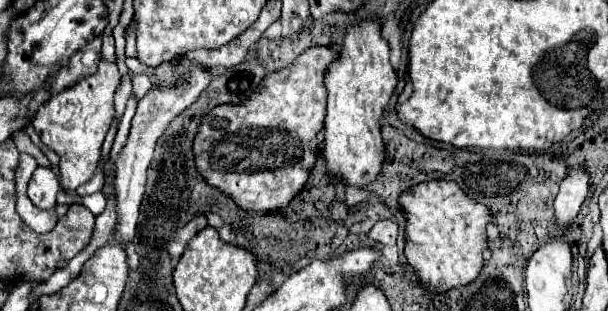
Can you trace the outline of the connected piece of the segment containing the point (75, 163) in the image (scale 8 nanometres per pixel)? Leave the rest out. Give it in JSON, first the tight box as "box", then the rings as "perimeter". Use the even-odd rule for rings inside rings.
{"box":[32,58,118,190],"perimeter":[[[102,58],[102,64],[98,66],[98,72],[94,76],[80,80],[66,92],[60,92],[58,96],[52,96],[46,104],[38,106],[32,118],[32,126],[40,134],[40,140],[60,156],[58,168],[62,190],[76,190],[94,176],[102,154],[104,136],[114,118],[112,86],[118,86],[118,82],[118,66]]]}

